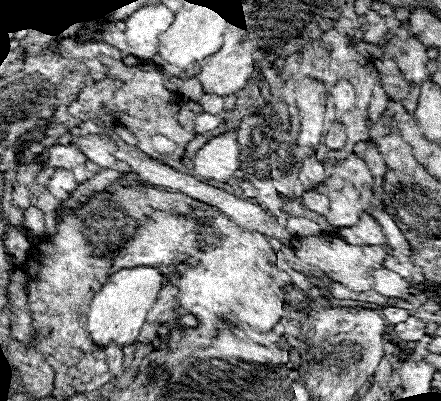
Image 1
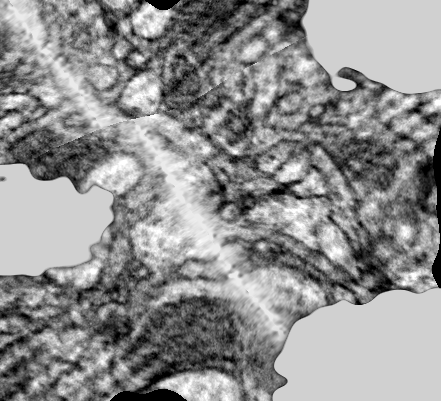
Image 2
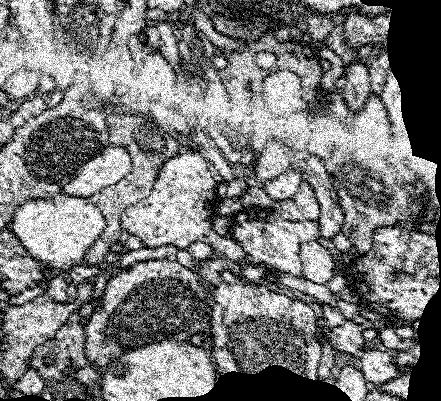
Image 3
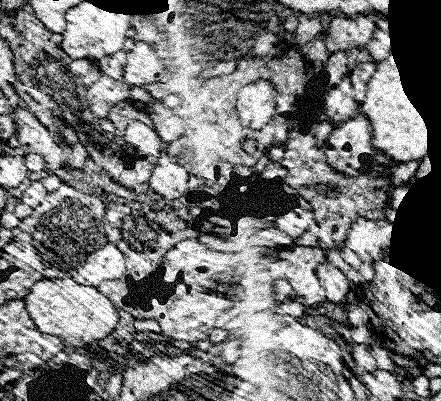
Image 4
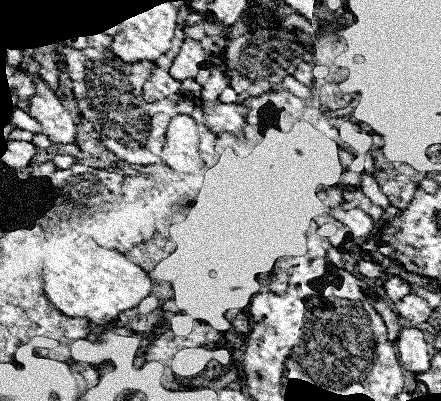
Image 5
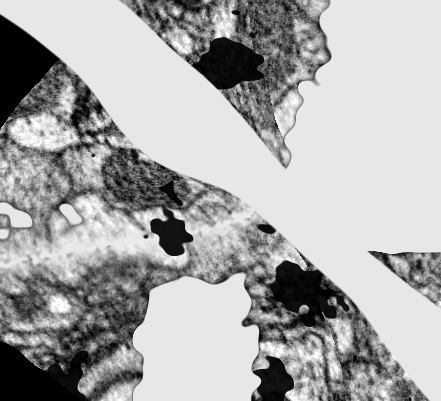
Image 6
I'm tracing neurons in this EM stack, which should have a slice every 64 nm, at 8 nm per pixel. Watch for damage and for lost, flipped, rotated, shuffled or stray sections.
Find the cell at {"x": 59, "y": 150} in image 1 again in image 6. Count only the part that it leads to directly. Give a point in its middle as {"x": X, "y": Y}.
{"x": 172, "y": 34}

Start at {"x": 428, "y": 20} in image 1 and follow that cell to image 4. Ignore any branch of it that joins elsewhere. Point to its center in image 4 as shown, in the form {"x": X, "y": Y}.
{"x": 342, "y": 35}

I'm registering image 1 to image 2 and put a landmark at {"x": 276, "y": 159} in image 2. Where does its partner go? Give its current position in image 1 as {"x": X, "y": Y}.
{"x": 324, "y": 196}

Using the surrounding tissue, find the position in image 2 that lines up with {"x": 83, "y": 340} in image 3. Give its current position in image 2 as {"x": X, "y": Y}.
{"x": 110, "y": 367}

